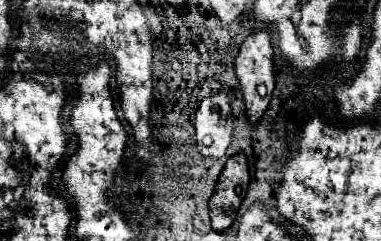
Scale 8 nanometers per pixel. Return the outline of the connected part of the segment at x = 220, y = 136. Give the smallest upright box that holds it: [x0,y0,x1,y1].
[195,94,233,158]

